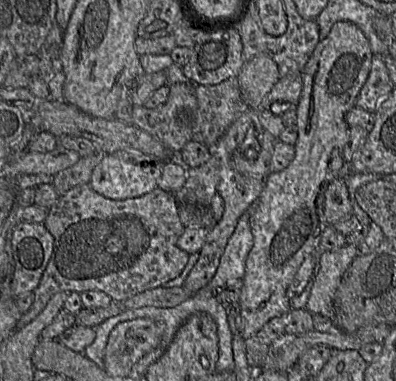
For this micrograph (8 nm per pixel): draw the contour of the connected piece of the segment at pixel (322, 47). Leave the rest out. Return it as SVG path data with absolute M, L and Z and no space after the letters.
M338 21L331 27L329 34L324 39L320 40L320 42L317 44L301 74L303 87L302 87L301 96L299 98L299 102L296 105L296 126L298 128L298 137L294 144L295 157L284 170L279 172L271 172L264 179L264 187L261 194L247 211L249 213L249 223L253 234L254 242L253 242L253 247L246 259L245 275L243 278L243 285L239 294L240 313L243 322L241 336L244 339L254 336L270 319L275 317L284 317L289 311L291 311L292 306L291 306L290 299L287 296L287 292L286 292L287 287L291 283L292 279L294 278L298 268L302 264L305 257L307 255L313 254L317 250L317 248L320 248L319 244L320 244L321 232L326 224L323 223L320 219L317 210L316 200L319 192L322 189L323 184L326 181L332 180L333 178L343 179L343 177L347 173L349 173L348 170L350 164L347 163L343 157L343 147L347 142L348 130L349 130L349 125L345 120L345 116L349 110L356 107L355 103L357 97L359 95L362 86L364 85L364 83L368 78L373 57L374 57L374 53L372 51L370 42L365 36L365 34L362 32L362 30L352 22Z

